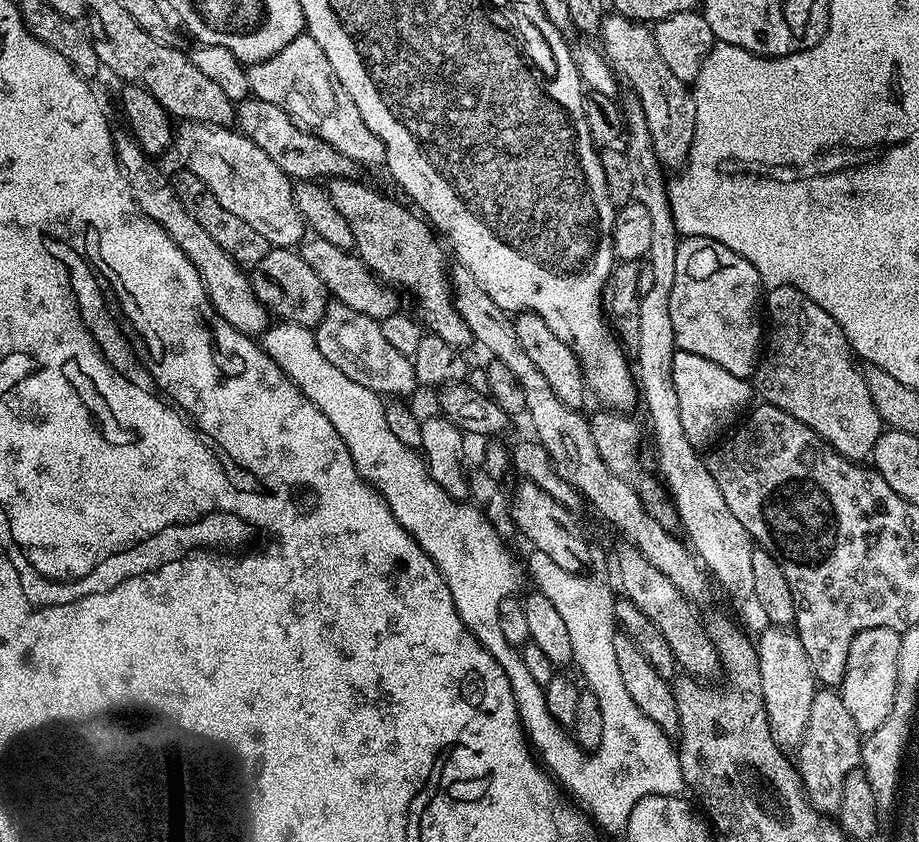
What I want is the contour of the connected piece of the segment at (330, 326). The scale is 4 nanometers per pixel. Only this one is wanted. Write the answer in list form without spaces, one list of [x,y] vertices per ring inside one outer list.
[[[332,302],[314,331],[318,350],[322,350],[324,357],[338,366],[346,378],[366,386],[371,392],[390,396],[388,398],[407,398],[412,391],[417,391],[416,371],[411,359],[386,342],[380,321],[358,310],[350,310],[345,304]]]

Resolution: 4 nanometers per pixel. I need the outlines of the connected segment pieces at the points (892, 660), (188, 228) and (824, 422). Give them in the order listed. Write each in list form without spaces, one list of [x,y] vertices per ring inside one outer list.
[[[871,628],[858,633],[850,646],[844,680],[839,684],[838,691],[846,710],[850,710],[850,716],[862,734],[878,730],[894,706],[900,639],[901,633],[895,628]]]
[[[117,131],[114,136],[114,147],[116,149],[116,161],[120,163],[121,169],[128,178],[128,185],[132,187],[132,197],[151,220],[158,222],[166,234],[178,247],[190,258],[190,262],[198,270],[202,278],[204,288],[208,291],[208,300],[212,303],[212,309],[221,320],[230,322],[234,330],[244,332],[253,338],[263,337],[270,327],[270,313],[264,304],[256,297],[252,289],[252,281],[249,273],[241,268],[235,260],[194,222],[194,218],[184,209],[178,194],[172,189],[171,179],[159,168],[157,161],[140,148],[135,137],[127,131]]]
[[[787,284],[767,293],[766,324],[772,327],[772,333],[769,336],[767,333],[766,351],[754,377],[754,388],[759,399],[786,410],[786,414],[810,426],[810,430],[814,430],[835,452],[841,452],[848,460],[867,461],[880,437],[882,421],[874,406],[874,398],[870,398],[861,365],[838,322],[834,322],[822,306],[806,298],[806,294]]]

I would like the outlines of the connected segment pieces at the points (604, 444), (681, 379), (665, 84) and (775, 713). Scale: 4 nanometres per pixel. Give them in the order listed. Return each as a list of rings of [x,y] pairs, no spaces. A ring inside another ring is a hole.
[[[600,410],[596,417],[593,415],[590,423],[594,434],[594,446],[598,446],[602,462],[606,462],[606,466],[610,466],[610,470],[614,470],[618,478],[622,478],[629,486],[635,488],[642,506],[646,506],[648,513],[664,528],[675,529],[678,524],[676,505],[672,503],[665,485],[644,469],[644,464],[640,461],[640,430],[632,418],[631,415],[611,410]]]
[[[679,350],[674,354],[674,390],[678,390],[678,410],[682,410],[682,426],[686,429],[686,438],[698,450],[704,450],[711,440],[719,441],[749,411],[754,400],[754,388],[749,381],[730,374],[730,370],[722,370],[722,366],[698,354]]]
[[[619,14],[605,15],[600,22],[599,38],[604,43],[602,55],[605,61],[611,64],[613,73],[620,75],[621,72],[628,79],[632,87],[629,89],[640,100],[661,165],[669,169],[672,167],[672,170],[679,169],[687,161],[690,146],[696,140],[696,107],[689,85],[674,78],[670,66],[662,62],[662,54],[658,54],[658,46],[654,46],[652,28],[641,21]]]
[[[768,626],[765,629],[760,640],[758,636],[755,641],[762,678],[762,698],[776,743],[785,750],[796,750],[804,743],[806,722],[810,718],[810,706],[814,706],[818,681],[810,666],[810,658],[806,658],[806,650],[791,627]]]

